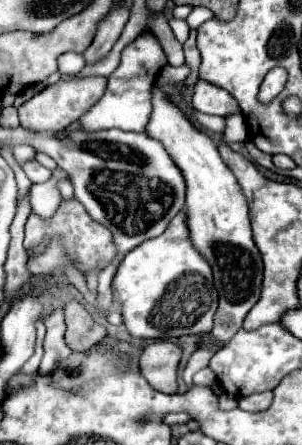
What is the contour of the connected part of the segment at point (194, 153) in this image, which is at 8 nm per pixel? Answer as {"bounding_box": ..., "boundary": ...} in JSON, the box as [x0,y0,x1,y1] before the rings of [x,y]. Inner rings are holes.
{"bounding_box":[147,85,263,347],"boundary":[[[157,85],[153,87],[153,113],[147,125],[147,135],[161,141],[171,159],[183,169],[187,181],[187,221],[191,239],[213,267],[215,287],[219,291],[219,309],[215,313],[211,335],[215,345],[223,347],[223,341],[229,341],[235,335],[249,309],[261,297],[263,261],[251,235],[247,199],[235,175],[223,163],[217,145],[205,133],[197,131],[189,119],[167,101]]]}

